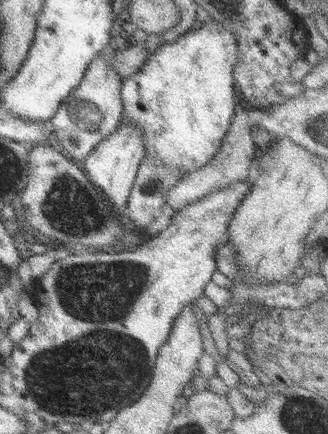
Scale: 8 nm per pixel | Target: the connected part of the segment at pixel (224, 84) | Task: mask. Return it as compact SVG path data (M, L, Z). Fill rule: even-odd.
M211 20L202 25L197 23L174 41L160 45L147 55L144 65L136 73L121 79L123 118L140 132L145 157L160 165L179 167L183 173L206 165L218 153L239 101L231 75L237 54L234 36L223 25Z

